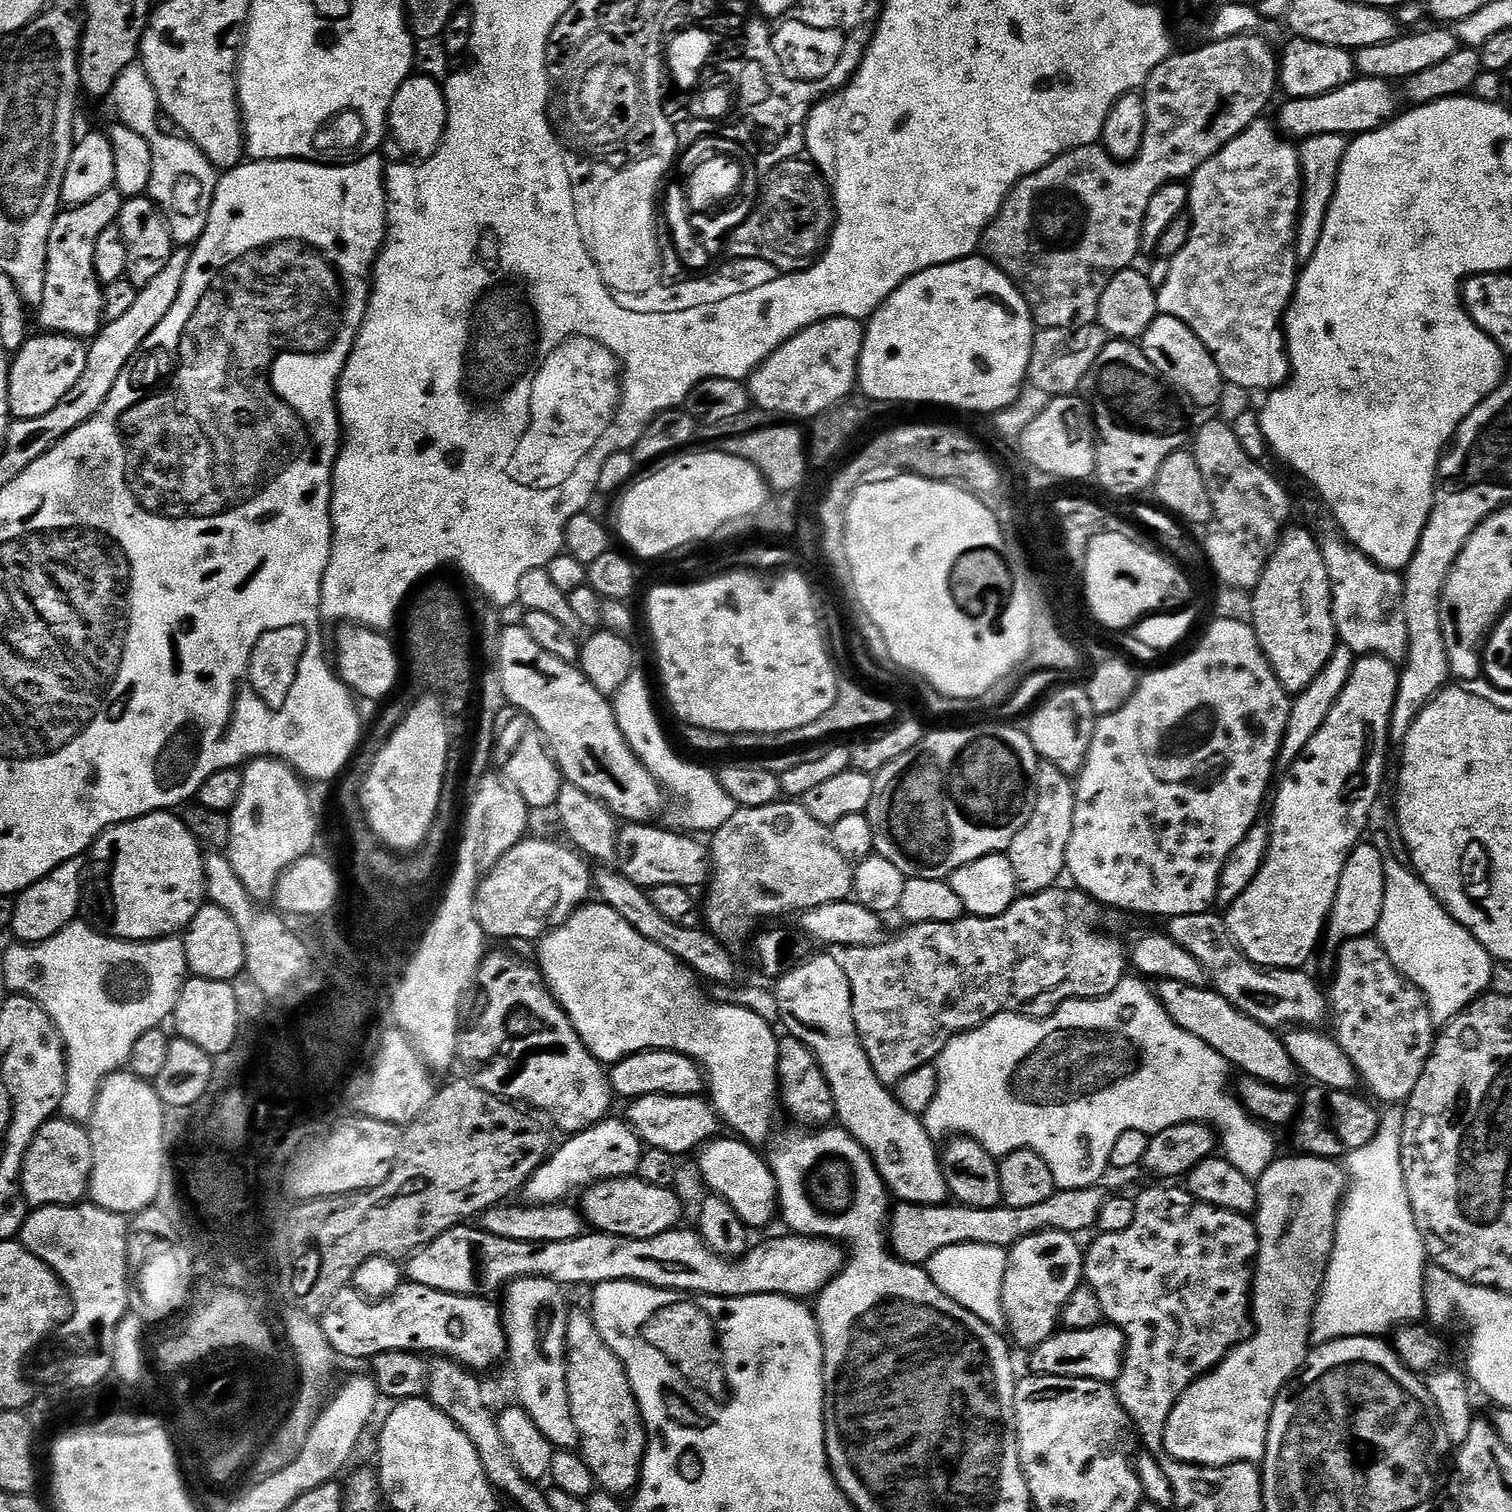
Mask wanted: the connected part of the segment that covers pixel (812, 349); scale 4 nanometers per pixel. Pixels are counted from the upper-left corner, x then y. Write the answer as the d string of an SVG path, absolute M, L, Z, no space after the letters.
M835 316L802 330L774 354L770 354L770 358L766 358L766 362L752 373L747 381L751 403L757 409L771 412L776 418L797 416L798 419L805 420L805 422L835 408L843 400L849 399L857 387L865 331L865 325L861 321L845 316Z

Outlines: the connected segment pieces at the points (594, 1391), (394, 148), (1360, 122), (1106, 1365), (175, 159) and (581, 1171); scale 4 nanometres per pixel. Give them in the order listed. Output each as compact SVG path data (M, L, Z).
M573 1311L568 1318L568 1393L572 1403L574 1426L578 1426L580 1435L579 1451L590 1466L590 1474L594 1474L597 1485L617 1498L635 1493L648 1449L648 1432L644 1428L644 1419L624 1363L617 1358L614 1350L610 1350L610 1346L606 1346L602 1334L598 1334L596 1323L587 1311Z
M413 74L399 87L389 112L390 135L386 144L387 157L396 162L423 162L443 144L448 124L448 104L441 83L428 76Z
M1363 78L1353 79L1351 84L1342 86L1338 90L1334 90L1330 94L1322 94L1314 98L1291 98L1285 99L1284 105L1280 108L1280 120L1278 119L1278 127L1285 137L1291 138L1296 142L1303 142L1310 139L1311 136L1318 135L1340 135L1347 138L1355 138L1366 132L1373 132L1388 123L1389 120L1395 120L1398 115L1398 107L1396 108L1396 96L1398 100L1398 92L1396 92L1391 83L1386 80L1365 80Z
M1107 1322L1090 1330L1058 1330L1042 1346L1031 1349L1031 1371L1038 1376L1061 1376L1062 1378L1082 1378L1115 1382L1124 1369L1124 1332L1115 1324Z
M137 62L122 70L122 78L114 82L110 103L116 107L119 123L142 134L152 151L154 170L150 174L147 195L159 206L172 231L172 242L176 246L192 246L204 237L210 218L210 206L214 202L218 170L198 150L198 146L183 135L167 136L160 129L162 109L156 99L156 91L143 63Z
M609 1118L584 1132L569 1135L565 1140L568 1141L561 1148L559 1145L524 1185L522 1196L528 1199L525 1201L529 1205L559 1204L567 1201L567 1196L574 1195L576 1188L587 1190L603 1180L635 1177L639 1173L642 1154L646 1147L640 1135L624 1118Z

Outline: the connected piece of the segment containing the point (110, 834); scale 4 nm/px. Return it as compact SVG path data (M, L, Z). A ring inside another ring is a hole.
M171 811L151 812L145 816L139 816L133 820L127 820L125 824L114 824L102 833L92 845L90 849L90 857L92 856L92 864L90 860L90 880L92 876L92 889L87 889L86 895L82 900L82 912L87 923L93 928L110 936L115 936L118 940L163 940L165 938L175 937L177 934L183 933L187 929L189 922L194 918L194 914L198 914L198 910L204 907L206 903L206 893L208 891L208 883L206 882L206 874L204 873L205 853L202 851L200 841L195 840L190 834L190 830L184 825L183 819L179 815L173 814Z

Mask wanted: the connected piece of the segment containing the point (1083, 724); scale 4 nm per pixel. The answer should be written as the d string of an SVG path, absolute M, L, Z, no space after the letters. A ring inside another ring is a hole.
M1057 687L1048 693L1042 701L1043 707L1048 708L1082 708L1084 712L1076 712L1071 716L1068 712L1052 712L1046 717L1040 710L1033 711L1027 717L1026 731L1034 750L1041 760L1058 766L1066 775L1076 778L1086 766L1086 760L1090 754L1090 746L1094 742L1094 730L1096 729L1097 715L1090 709L1090 698L1087 687L1063 688Z

